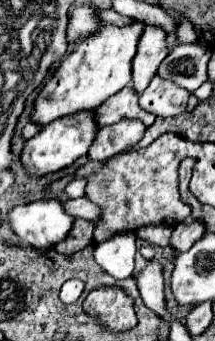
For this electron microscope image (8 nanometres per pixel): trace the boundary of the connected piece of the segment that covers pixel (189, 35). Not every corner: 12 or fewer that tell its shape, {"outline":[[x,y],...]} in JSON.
{"outline":[[185,20],[177,28],[177,44],[197,40],[195,28]]}

